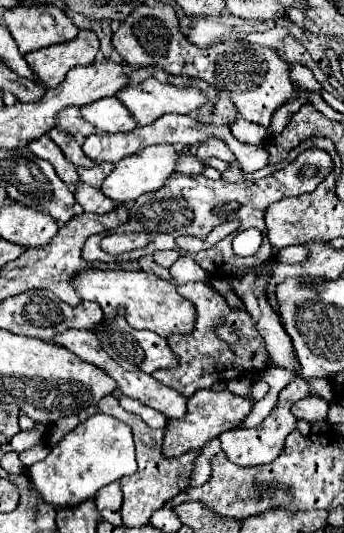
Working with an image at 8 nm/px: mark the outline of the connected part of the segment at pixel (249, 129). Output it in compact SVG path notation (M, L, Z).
M237 118L231 126L231 134L239 140L239 142L245 142L245 144L261 144L267 136L267 130L253 124L253 122L247 122L243 118Z

